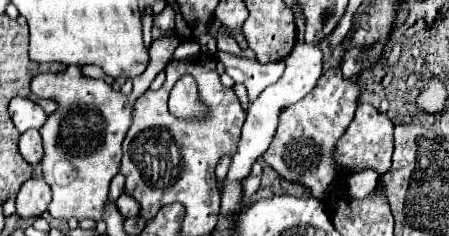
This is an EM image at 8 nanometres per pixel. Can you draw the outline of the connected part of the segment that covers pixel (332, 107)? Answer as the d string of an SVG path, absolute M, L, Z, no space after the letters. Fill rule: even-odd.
M340 67L324 71L312 93L280 113L278 129L262 159L282 179L300 183L308 187L316 199L322 199L326 187L338 177L338 167L334 167L334 143L344 135L348 123L354 119L360 95L360 83L346 79Z

